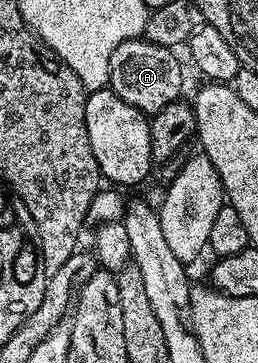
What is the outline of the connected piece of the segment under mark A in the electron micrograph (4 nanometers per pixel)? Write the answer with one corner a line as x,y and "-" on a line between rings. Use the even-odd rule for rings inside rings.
142,36
126,40
118,44
118,48
114,48
114,56
110,56
108,86
119,98
126,100
126,104
149,116
156,114
166,108
166,104
177,101
184,86
180,62
172,54
175,53
169,47
150,44

